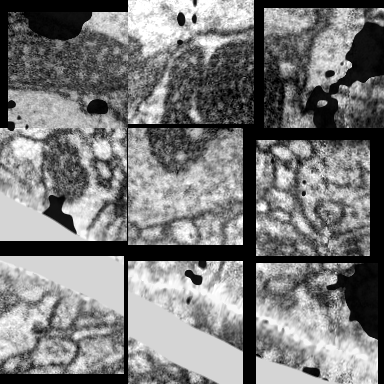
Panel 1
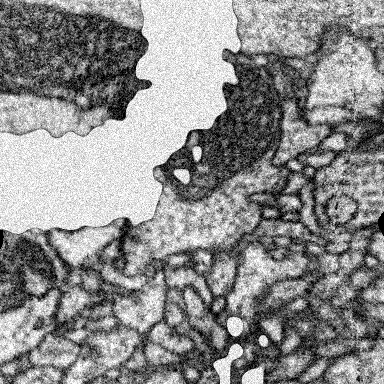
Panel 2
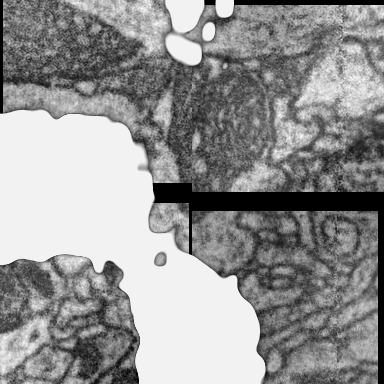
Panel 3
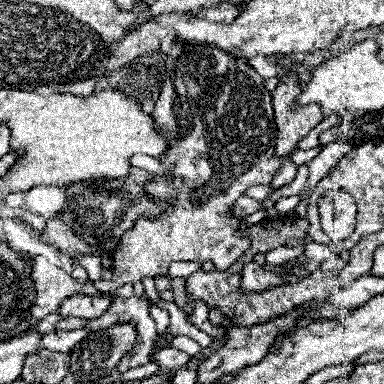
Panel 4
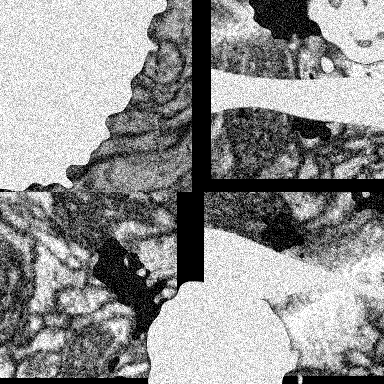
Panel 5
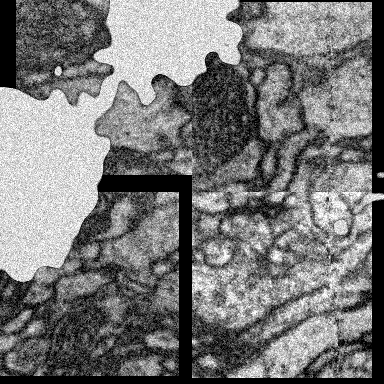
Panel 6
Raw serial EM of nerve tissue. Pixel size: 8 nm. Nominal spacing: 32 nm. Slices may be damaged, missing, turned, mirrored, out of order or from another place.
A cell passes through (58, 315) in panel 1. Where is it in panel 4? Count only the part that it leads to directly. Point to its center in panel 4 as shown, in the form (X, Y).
(82, 306)

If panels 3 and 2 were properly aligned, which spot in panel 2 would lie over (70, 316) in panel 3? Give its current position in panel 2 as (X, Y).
(74, 306)

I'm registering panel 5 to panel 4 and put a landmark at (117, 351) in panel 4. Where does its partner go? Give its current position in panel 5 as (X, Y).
(107, 349)

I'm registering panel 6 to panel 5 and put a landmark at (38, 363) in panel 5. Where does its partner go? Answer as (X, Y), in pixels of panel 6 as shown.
(29, 349)

